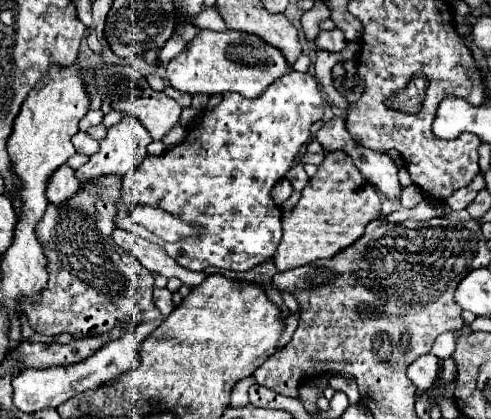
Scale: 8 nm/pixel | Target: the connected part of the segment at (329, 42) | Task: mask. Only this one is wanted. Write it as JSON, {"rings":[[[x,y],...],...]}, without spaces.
{"rings":[[[340,29],[334,31],[320,31],[320,35],[314,41],[316,51],[330,51],[330,53],[340,53],[346,47],[344,33]]]}

